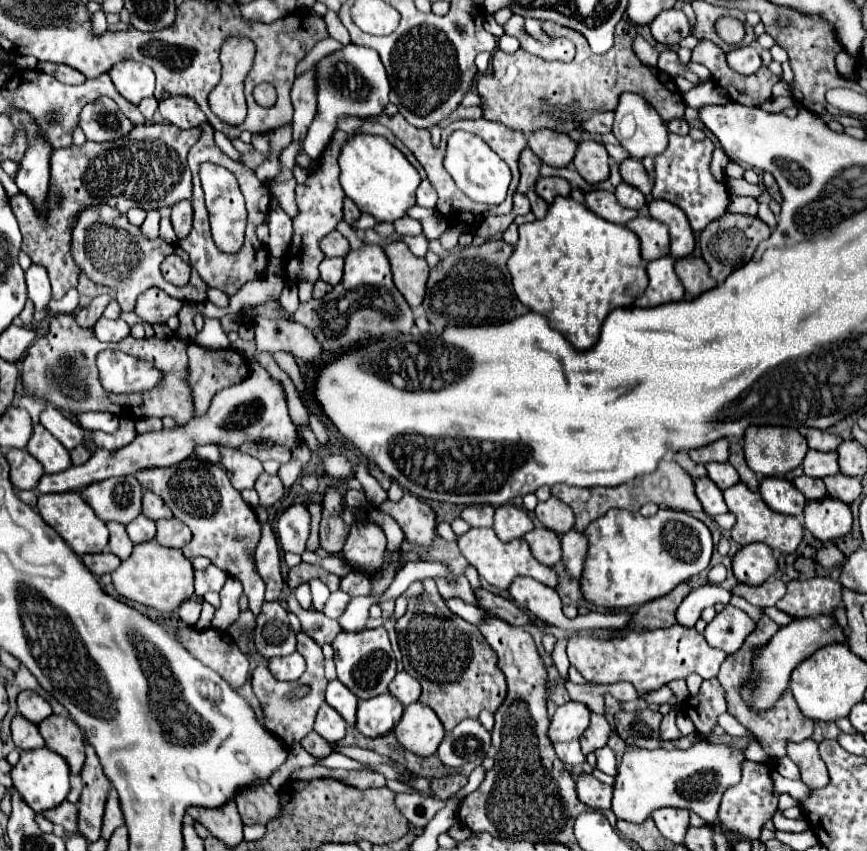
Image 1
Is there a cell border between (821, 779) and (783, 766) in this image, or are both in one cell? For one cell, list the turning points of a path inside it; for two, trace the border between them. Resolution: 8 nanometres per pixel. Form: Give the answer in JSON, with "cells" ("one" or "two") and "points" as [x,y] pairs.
{"cells":"two","points":[[786,756],[798,765],[801,780]]}

